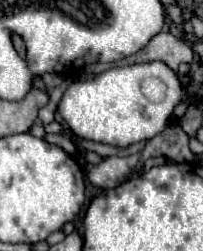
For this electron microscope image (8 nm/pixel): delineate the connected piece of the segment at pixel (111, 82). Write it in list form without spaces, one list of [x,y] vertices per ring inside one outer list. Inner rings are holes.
[[[142,63],[142,65],[124,65],[124,67],[112,67],[100,75],[96,75],[92,81],[76,81],[72,83],[58,109],[64,119],[64,123],[82,139],[92,139],[100,143],[108,143],[114,147],[128,147],[138,141],[148,141],[156,135],[160,135],[168,121],[180,105],[184,97],[184,87],[176,71],[166,67],[166,63]],[[148,75],[160,77],[168,85],[168,95],[162,103],[150,103],[142,91],[140,81]]]

